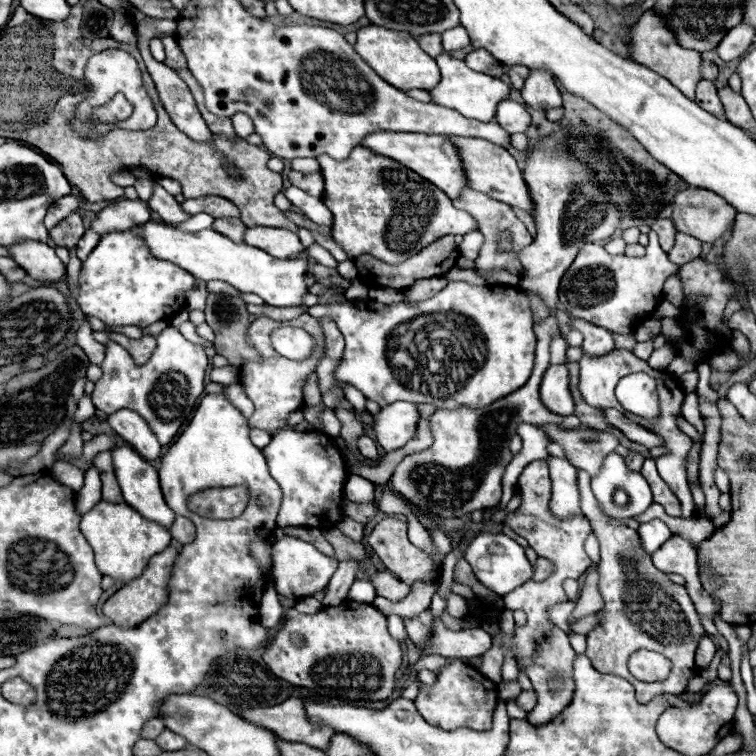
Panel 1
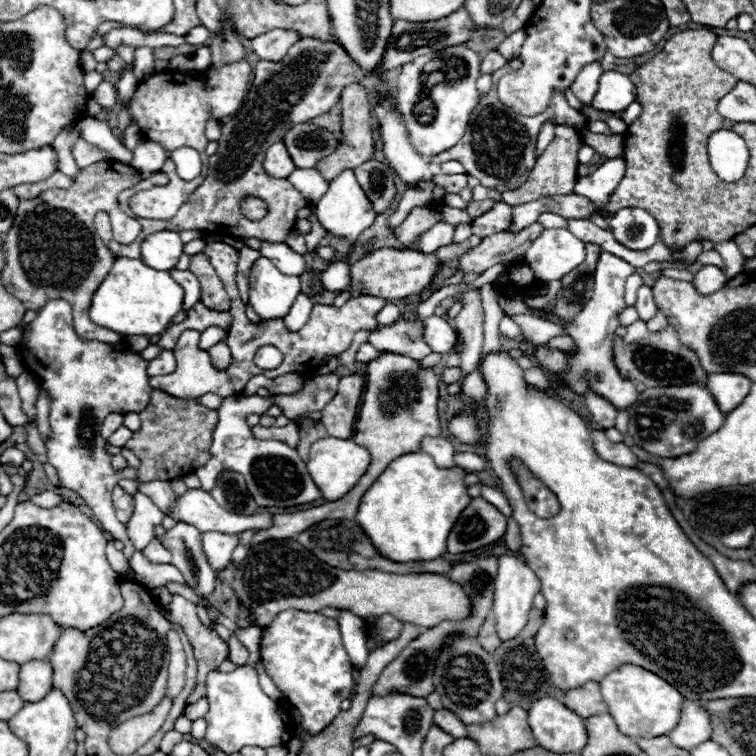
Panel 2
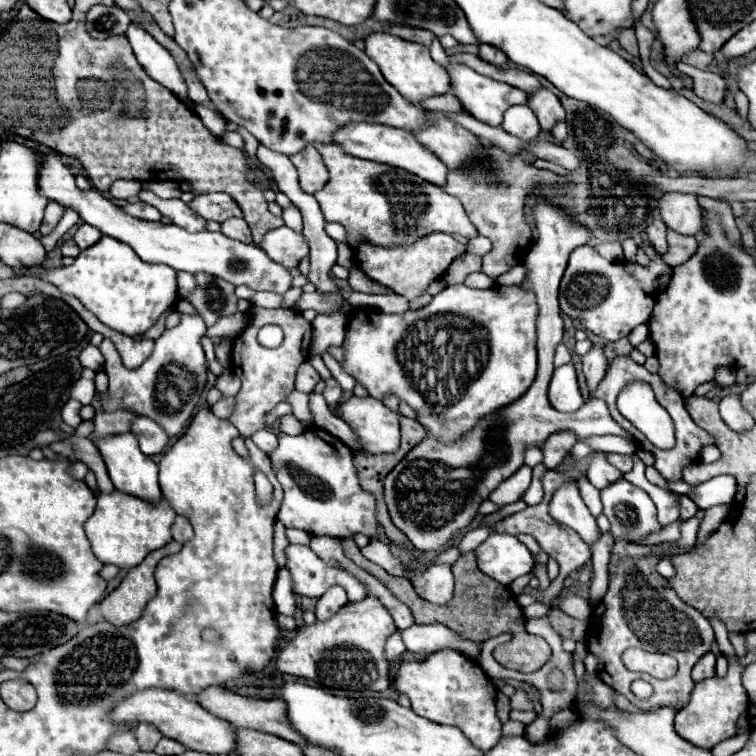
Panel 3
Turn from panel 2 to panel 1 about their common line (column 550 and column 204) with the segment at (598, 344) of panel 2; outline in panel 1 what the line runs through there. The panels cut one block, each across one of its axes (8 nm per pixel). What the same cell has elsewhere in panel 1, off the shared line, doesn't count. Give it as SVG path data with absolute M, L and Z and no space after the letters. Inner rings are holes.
M168 326L158 336L158 346L144 366L136 366L130 354L116 342L106 342L106 360L102 362L102 378L92 392L94 406L104 414L114 414L120 408L138 412L154 430L162 446L170 444L182 422L194 410L196 400L204 392L204 372L208 366L206 352L200 344L188 342L176 328Z

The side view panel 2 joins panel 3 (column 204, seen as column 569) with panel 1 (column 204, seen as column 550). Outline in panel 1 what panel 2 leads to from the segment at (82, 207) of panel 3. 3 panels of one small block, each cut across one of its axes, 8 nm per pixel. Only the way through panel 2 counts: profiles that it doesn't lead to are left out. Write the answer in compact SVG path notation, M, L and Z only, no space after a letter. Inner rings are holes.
M154 220L142 226L132 226L130 230L136 232L148 244L150 252L156 254L158 260L168 260L188 270L194 278L200 278L206 282L222 280L232 284L240 292L254 292L262 296L266 304L272 304L278 308L300 306L302 296L308 292L308 286L304 284L304 272L308 270L306 260L278 260L256 246L236 244L214 230L200 230L190 234L190 232L184 232Z

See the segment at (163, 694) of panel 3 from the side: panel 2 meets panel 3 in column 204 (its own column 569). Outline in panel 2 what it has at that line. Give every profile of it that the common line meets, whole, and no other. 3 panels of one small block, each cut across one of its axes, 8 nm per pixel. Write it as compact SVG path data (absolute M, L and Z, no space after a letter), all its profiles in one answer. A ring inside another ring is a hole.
M542 698L536 700L528 710L528 726L532 726L532 734L538 742L538 746L546 748L554 754L566 754L566 752L580 752L588 740L588 734L584 730L584 720L568 710L562 702L554 698Z

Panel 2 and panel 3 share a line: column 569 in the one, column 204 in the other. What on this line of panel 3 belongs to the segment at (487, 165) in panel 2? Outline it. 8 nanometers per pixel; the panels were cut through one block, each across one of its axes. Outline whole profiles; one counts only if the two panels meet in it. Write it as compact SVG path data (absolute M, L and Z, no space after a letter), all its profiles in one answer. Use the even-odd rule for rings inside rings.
M196 104L194 110L196 110L198 114L202 114L202 122L204 122L204 126L206 126L212 134L222 136L222 134L226 132L226 124L228 124L228 122L226 122L218 112L214 112L214 110L210 110L210 108L202 106L202 104Z

